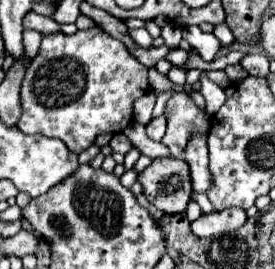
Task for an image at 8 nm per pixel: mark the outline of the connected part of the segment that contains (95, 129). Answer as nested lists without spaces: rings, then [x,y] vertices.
[[[92,26],[88,30],[78,30],[72,36],[66,36],[62,32],[48,34],[42,38],[40,52],[26,70],[20,92],[22,118],[16,126],[26,134],[60,138],[72,152],[80,154],[94,144],[98,134],[118,134],[128,128],[128,124],[132,124],[132,106],[146,92],[150,92],[148,68],[130,54],[124,42],[112,38],[102,28]]]

